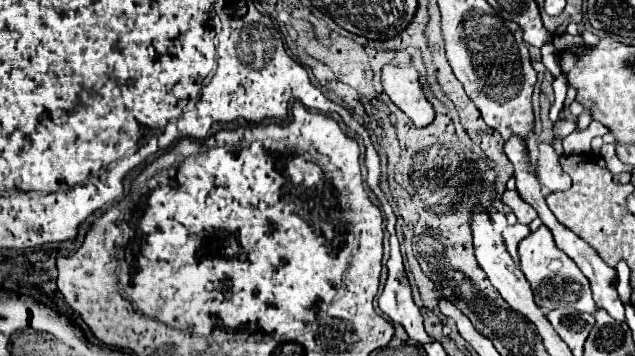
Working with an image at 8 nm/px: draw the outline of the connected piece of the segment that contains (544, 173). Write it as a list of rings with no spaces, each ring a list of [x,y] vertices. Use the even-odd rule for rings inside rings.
[[[545,142],[539,144],[539,182],[553,192],[567,190],[571,186],[569,176],[561,170],[559,154],[553,150],[551,144]]]

